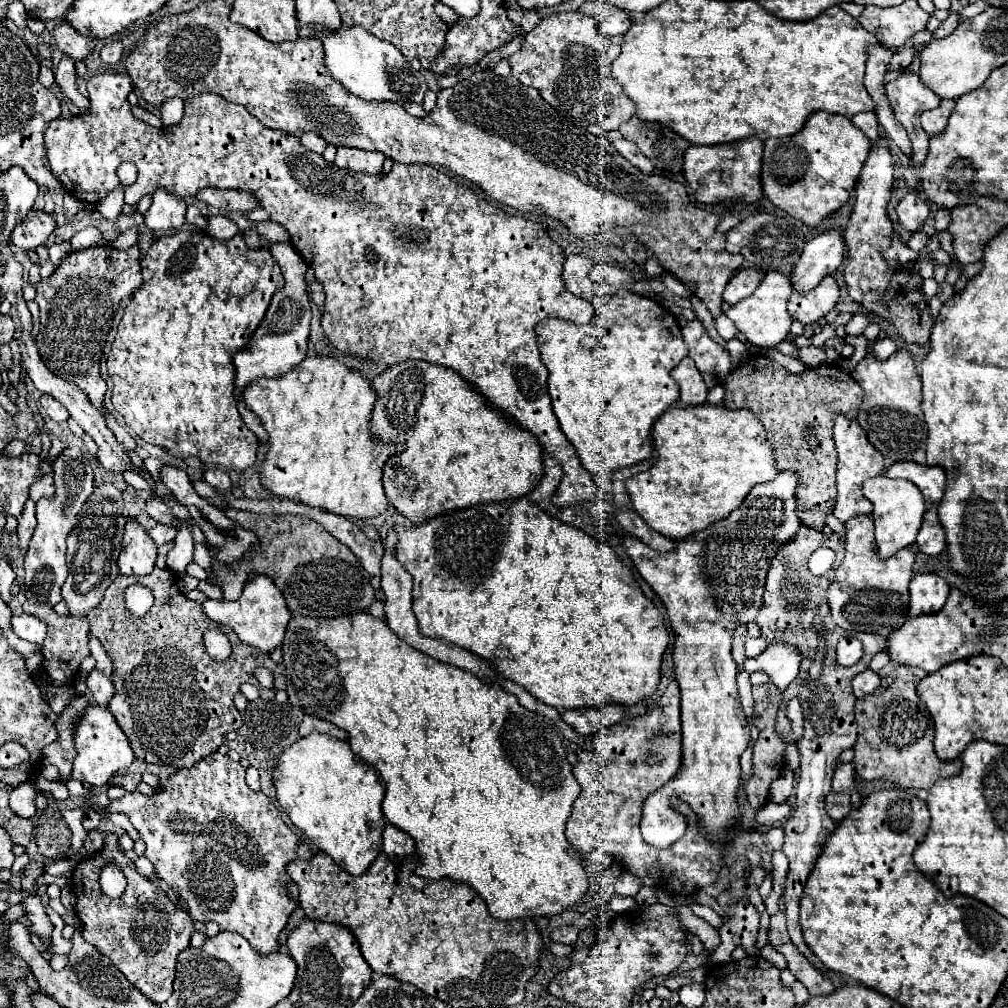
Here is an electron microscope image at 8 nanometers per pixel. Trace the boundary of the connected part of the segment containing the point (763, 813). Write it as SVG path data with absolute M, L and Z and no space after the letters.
M766 802L758 811L756 821L760 824L773 825L786 820L791 815L791 808L787 803L775 804Z

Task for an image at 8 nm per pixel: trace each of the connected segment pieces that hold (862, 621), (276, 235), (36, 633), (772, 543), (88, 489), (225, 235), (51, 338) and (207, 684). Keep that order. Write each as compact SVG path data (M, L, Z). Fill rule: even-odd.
M853 517L845 523L847 545L845 559L835 571L835 577L827 589L827 601L835 625L845 631L877 633L887 637L893 629L899 629L907 621L909 591L907 585L913 577L913 553L909 547L901 549L889 559L881 561L877 557L877 547L873 541L873 519L871 517Z
M265 221L265 223L257 223L257 233L261 237L265 237L269 243L287 243L289 241L289 233L283 225L275 223L275 221Z
M29 613L13 615L11 627L13 627L17 637L21 637L25 641L31 641L35 645L41 645L43 639L47 637L47 623L41 621L39 617L35 617L35 615L29 615Z
M781 471L775 481L755 485L739 509L735 509L723 521L713 523L709 529L699 531L685 541L677 541L677 549L673 553L657 553L655 549L641 545L641 541L629 535L623 541L639 575L651 585L667 609L675 637L675 675L681 687L681 769L669 783L651 795L675 795L681 801L689 803L699 819L705 839L711 843L733 841L733 831L741 819L741 807L737 803L737 797L741 795L739 757L751 741L735 683L737 665L731 657L731 633L737 625L749 623L757 617L763 605L765 573L769 569L769 561L777 555L777 549L789 541L789 537L795 537L797 529L801 527L795 503L797 485L797 471Z
M65 447L57 459L53 461L53 481L55 495L51 499L37 501L37 527L29 541L29 549L25 555L25 591L27 597L35 597L39 603L57 605L61 601L61 587L67 579L67 563L65 563L65 539L77 525L77 517L89 495L93 493L93 469L89 465L89 449L87 447Z
M213 215L209 219L207 233L215 235L217 239L229 239L229 237L233 237L237 233L237 225L231 219L223 217L223 215Z
M103 245L103 247L89 247L83 251L69 253L61 261L61 265L53 271L53 275L37 285L37 305L41 309L41 315L39 315L41 327L39 327L35 341L39 347L41 359L45 361L45 365L49 365L49 369L53 369L53 373L57 373L57 377L65 381L73 381L79 389L83 389L91 405L99 409L101 413L107 411L103 407L103 395L105 395L107 385L99 375L99 361L103 355L105 337L111 331L111 319L121 299L125 299L127 295L135 293L141 287L143 277L139 271L141 269L139 269L139 247L137 245L127 250L113 249L113 247Z
M157 567L149 577L121 577L121 575L119 575L119 577L109 585L109 589L105 591L103 601L93 609L93 613L89 613L87 619L89 619L89 625L91 625L91 631L89 631L89 633L93 633L93 635L101 641L103 649L107 651L109 659L113 661L113 675L111 675L111 679L113 679L113 685L115 685L115 695L111 697L107 709L113 713L115 721L119 723L119 727L127 733L127 737L129 737L129 741L131 741L131 747L133 747L133 751L135 751L135 757L137 757L137 759L143 759L145 763L171 765L173 769L189 769L193 763L201 761L201 757L207 757L207 755L211 755L211 753L215 753L215 751L219 749L219 745L225 741L225 739L223 739L225 733L229 733L229 731L237 731L237 729L241 727L241 713L239 713L237 707L233 705L233 697L235 697L235 693L239 693L241 683L251 683L251 685L255 685L260 693L260 697L264 700L273 699L275 693L277 693L279 689L285 689L285 667L283 667L283 665L275 665L275 663L271 661L269 655L265 655L265 653L257 653L257 649L253 649L251 645L245 645L245 643L237 637L237 633L233 633L231 627L225 627L225 629L223 629L223 631L227 633L231 645L233 645L233 653L231 653L229 661L225 661L225 663L217 663L217 661L213 661L213 659L205 653L203 633L205 633L207 629L211 629L211 627L219 627L219 625L215 625L215 621L211 621L211 619L203 613L201 603L197 603L197 601L189 601L189 599L177 589L177 581L175 581L175 577L173 577L173 573L171 573L169 569L159 569L159 567ZM129 585L143 585L143 587L149 587L149 589L153 591L155 603L153 603L153 609L149 609L149 611L145 613L145 617L137 617L137 615L133 615L133 613L125 607L123 591L125 591ZM255 667L267 667L269 671L273 671L273 675L275 675L275 687L273 687L273 689L263 688L257 683L257 679L253 677L253 669L255 669Z

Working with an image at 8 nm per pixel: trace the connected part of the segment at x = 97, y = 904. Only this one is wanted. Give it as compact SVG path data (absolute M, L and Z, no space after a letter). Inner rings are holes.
M107 835L101 853L83 859L73 871L73 895L77 899L75 913L83 923L83 937L101 955L109 957L113 965L155 1005L163 1005L173 993L175 965L181 951L189 947L193 935L193 919L183 913L165 891L151 879L137 873L135 865L117 847L117 835ZM107 863L115 863L125 879L127 887L121 897L111 899L103 895L99 885L99 873Z

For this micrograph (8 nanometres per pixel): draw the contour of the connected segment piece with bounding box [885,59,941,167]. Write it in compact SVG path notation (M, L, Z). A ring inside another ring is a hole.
M915 59L911 63L913 73L901 75L899 79L887 83L885 93L895 111L895 119L909 133L909 139L913 145L911 161L919 167L927 157L927 145L929 145L929 137L927 137L927 133L923 133L923 129L919 125L919 117L923 111L939 107L941 99L931 89L925 89L925 85L921 85L921 81L917 81L917 61L919 59Z

